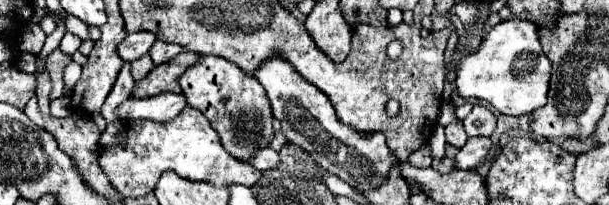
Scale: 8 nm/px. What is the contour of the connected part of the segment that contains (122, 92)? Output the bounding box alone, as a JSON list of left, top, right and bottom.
[101,62,135,124]

